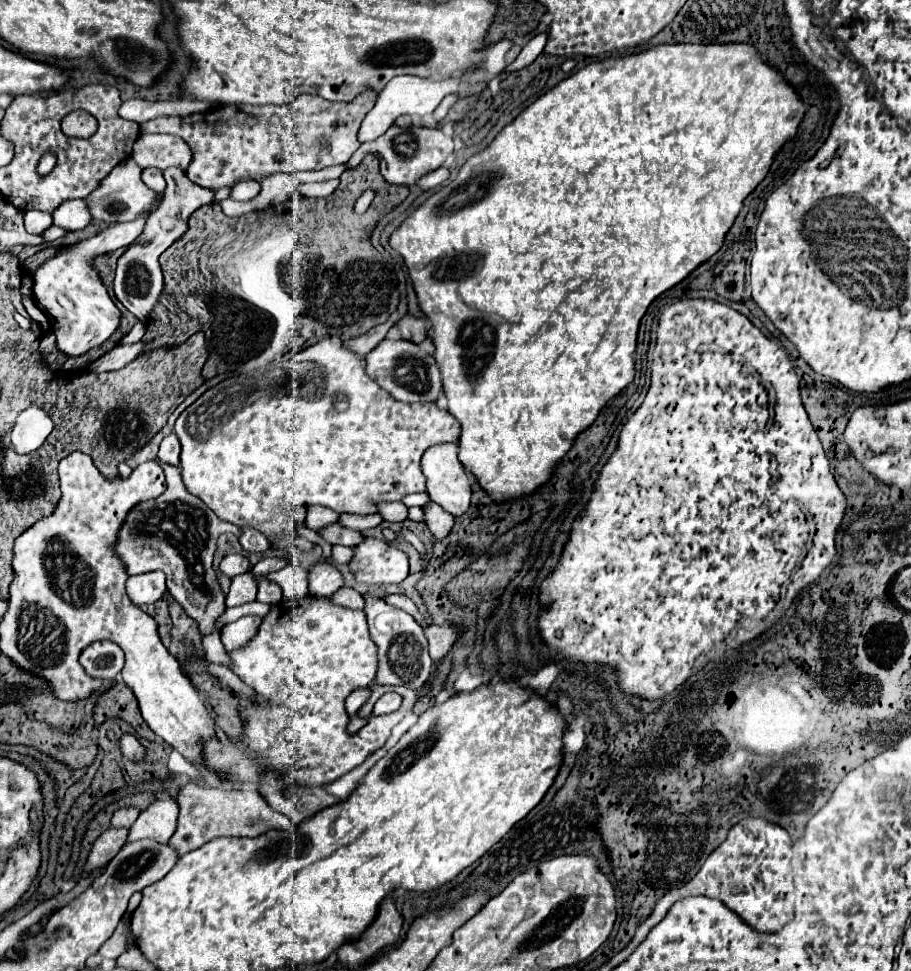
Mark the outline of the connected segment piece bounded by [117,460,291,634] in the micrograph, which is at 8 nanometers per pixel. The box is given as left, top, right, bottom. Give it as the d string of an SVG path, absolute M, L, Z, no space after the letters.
M155 460L155 462L159 462L159 466L163 468L163 472L167 476L167 494L163 494L155 500L137 504L129 512L129 516L121 528L117 550L119 550L119 556L123 556L123 562L127 564L129 574L143 574L143 572L153 572L153 570L165 572L169 594L185 608L185 612L191 618L195 618L199 622L199 630L203 634L211 632L215 620L223 614L225 604L239 606L239 604L255 600L255 596L259 602L279 604L283 600L283 590L269 584L265 580L265 574L287 566L291 562L291 558L285 558L285 556L261 558L251 570L259 582L259 594L257 594L257 582L249 571L231 578L229 594L225 600L225 596L219 588L219 582L213 576L211 558L217 548L217 538L223 532L235 530L235 526L231 522L221 520L215 512L211 512L211 508L207 508L207 504L203 500L199 500L197 496L187 492L183 478L181 478L181 470L177 466L165 464L161 460Z

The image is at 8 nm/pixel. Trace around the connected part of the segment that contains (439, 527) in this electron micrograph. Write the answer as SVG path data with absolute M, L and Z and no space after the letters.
M427 502L423 506L423 516L425 516L425 524L431 530L433 536L441 538L445 534L451 532L453 526L453 516L449 516L449 512L445 512L443 508L439 508L435 502Z

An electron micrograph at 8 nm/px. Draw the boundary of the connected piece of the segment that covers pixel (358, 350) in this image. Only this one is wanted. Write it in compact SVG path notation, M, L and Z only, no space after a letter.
M387 320L385 324L375 326L371 332L367 332L367 334L363 334L363 336L355 336L355 338L343 342L343 344L345 344L351 352L355 352L357 356L365 356L371 348L375 348L375 344L379 344L379 340L385 338L385 334L387 334L387 330L389 330L391 326L393 326L393 320Z

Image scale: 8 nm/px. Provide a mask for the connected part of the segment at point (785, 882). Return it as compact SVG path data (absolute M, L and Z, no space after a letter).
M745 818L735 824L729 830L727 838L719 844L719 848L709 854L703 868L697 872L697 876L693 876L691 882L667 892L655 902L651 916L643 924L639 924L633 938L641 942L643 936L647 936L649 928L659 924L659 920L667 914L667 908L671 908L673 900L699 894L707 898L719 898L725 906L729 906L757 930L777 932L777 928L783 928L793 918L795 902L795 886L791 872L791 838L787 830L763 818Z

